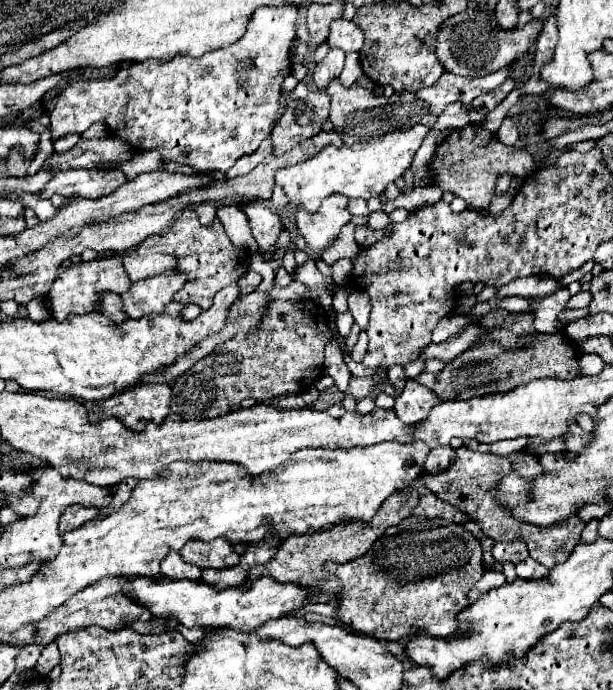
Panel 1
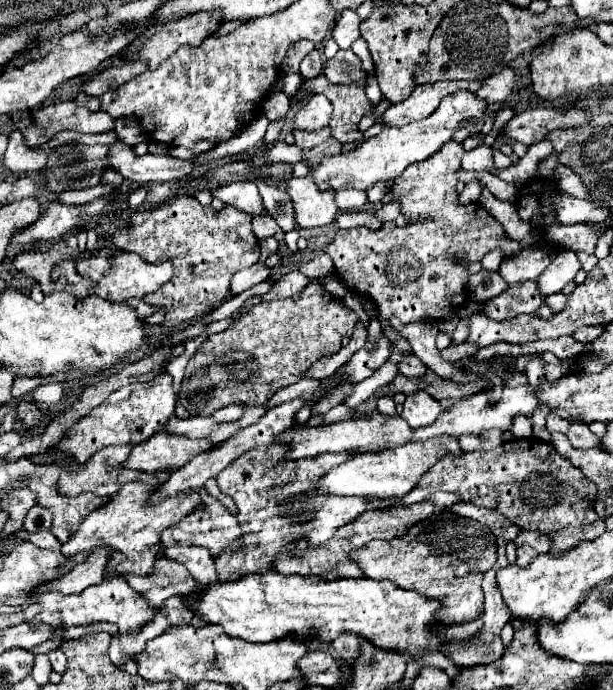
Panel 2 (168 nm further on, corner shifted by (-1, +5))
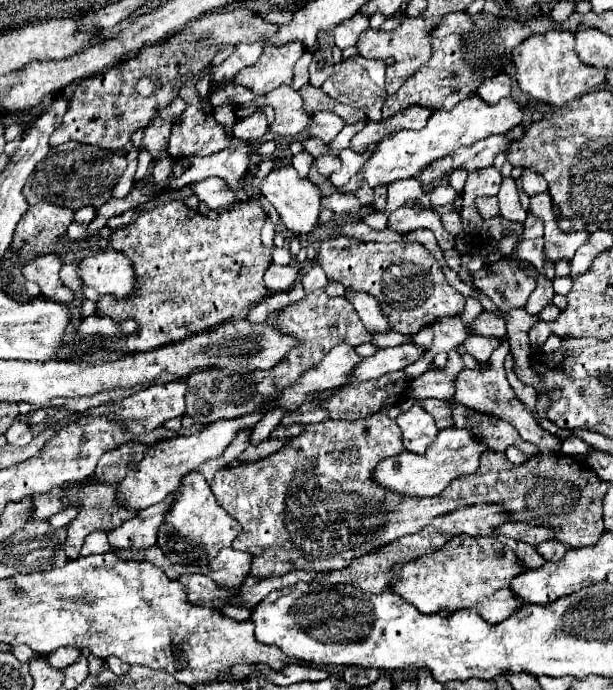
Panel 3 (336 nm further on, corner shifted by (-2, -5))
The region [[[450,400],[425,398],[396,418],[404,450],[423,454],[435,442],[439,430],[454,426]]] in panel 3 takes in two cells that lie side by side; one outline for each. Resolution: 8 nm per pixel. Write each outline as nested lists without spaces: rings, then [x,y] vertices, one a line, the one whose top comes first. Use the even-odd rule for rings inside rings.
[[[425,398],[418,400],[418,404],[423,407],[424,411],[427,411],[427,414],[431,414],[434,417],[438,429],[442,430],[454,426],[454,407],[450,400]]]
[[[414,404],[409,410],[401,412],[396,418],[402,434],[404,450],[423,454],[435,442],[439,430],[434,417],[427,414],[420,404]]]

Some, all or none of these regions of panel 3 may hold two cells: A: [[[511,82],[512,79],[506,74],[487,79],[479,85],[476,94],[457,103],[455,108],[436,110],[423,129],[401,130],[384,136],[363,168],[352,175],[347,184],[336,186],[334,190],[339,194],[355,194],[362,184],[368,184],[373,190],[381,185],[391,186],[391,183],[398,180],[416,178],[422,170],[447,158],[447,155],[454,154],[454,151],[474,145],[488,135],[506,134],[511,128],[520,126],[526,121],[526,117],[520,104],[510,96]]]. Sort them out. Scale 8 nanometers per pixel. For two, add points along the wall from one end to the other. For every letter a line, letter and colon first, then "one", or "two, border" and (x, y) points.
A: two, border (475, 94), (491, 105), (501, 98), (510, 96)

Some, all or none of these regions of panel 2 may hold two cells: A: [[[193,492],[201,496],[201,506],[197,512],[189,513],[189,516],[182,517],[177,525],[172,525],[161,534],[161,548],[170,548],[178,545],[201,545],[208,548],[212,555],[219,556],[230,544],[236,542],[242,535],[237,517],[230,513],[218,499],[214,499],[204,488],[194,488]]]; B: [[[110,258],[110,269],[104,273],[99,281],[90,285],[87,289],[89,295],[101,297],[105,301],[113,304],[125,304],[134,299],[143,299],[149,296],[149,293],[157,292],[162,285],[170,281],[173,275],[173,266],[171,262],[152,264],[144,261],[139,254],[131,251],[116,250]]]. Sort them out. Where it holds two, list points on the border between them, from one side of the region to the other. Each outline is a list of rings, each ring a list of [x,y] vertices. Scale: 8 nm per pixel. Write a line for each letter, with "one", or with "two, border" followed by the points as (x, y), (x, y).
A: one
B: one

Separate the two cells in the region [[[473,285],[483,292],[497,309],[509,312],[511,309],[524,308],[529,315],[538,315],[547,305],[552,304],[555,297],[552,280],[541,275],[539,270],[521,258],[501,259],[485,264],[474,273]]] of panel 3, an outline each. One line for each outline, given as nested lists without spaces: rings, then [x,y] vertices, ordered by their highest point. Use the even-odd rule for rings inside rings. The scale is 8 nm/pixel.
[[[508,258],[485,264],[474,273],[472,284],[479,292],[483,292],[499,311],[509,312],[511,309],[525,308],[536,281],[532,274],[519,268],[514,258]]]
[[[514,258],[514,260],[519,264],[519,268],[522,268],[522,271],[532,274],[535,278],[535,289],[529,294],[524,309],[529,315],[538,315],[544,307],[552,304],[553,298],[555,297],[552,280],[545,275],[541,275],[539,270],[537,270],[532,263],[528,263],[521,258]]]

